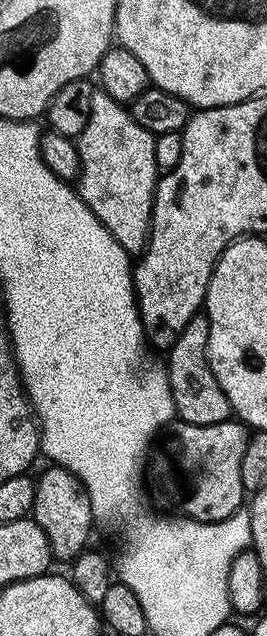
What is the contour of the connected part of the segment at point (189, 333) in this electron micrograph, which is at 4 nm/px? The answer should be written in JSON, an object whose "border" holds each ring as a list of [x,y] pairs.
{"border":[[[198,313],[194,317],[190,317],[190,321],[186,325],[186,329],[182,329],[178,341],[174,341],[174,345],[167,348],[166,370],[170,381],[170,393],[174,397],[176,415],[180,423],[218,425],[233,418],[230,401],[226,397],[226,393],[222,393],[222,385],[218,385],[218,377],[214,377],[208,364],[209,337],[208,316]]]}

